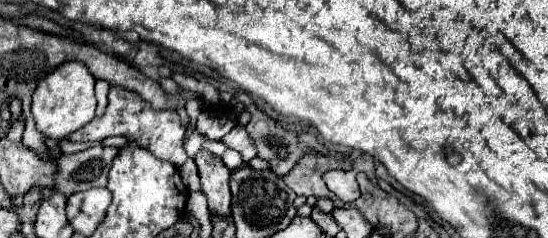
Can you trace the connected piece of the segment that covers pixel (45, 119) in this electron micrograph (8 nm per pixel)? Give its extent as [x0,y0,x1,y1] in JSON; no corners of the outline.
[32,61,94,141]

